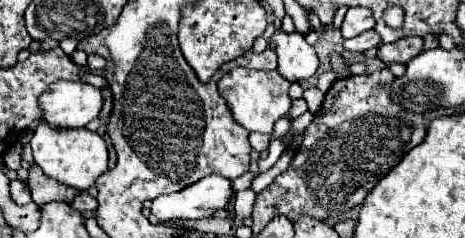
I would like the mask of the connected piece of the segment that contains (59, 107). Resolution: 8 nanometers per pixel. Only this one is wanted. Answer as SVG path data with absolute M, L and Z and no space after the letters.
M59 80L45 90L39 98L41 118L33 122L33 130L39 124L47 124L55 130L83 128L91 120L95 120L103 106L101 90L85 82L69 82Z

